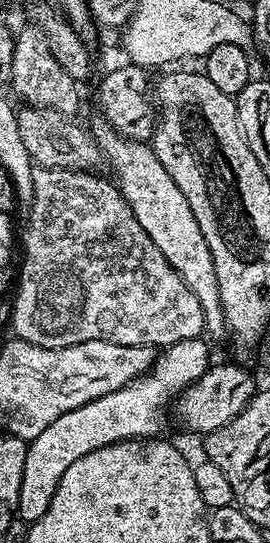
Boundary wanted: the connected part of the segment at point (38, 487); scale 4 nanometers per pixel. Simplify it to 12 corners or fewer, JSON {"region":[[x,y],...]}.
{"region":[[180,339],[144,376],[60,415],[27,444],[17,516],[40,519],[76,459],[157,438],[210,368]]}

